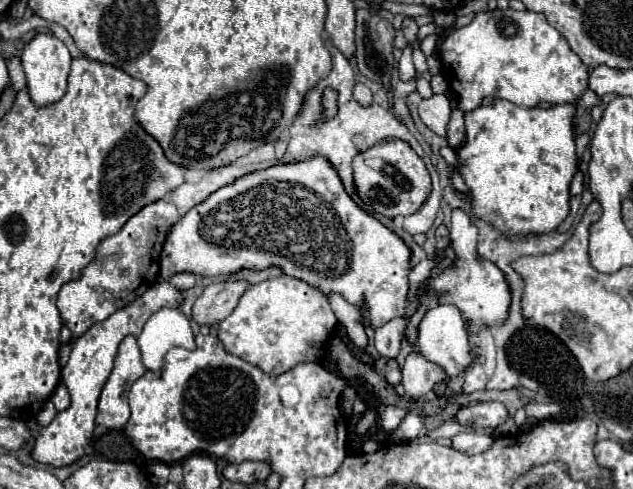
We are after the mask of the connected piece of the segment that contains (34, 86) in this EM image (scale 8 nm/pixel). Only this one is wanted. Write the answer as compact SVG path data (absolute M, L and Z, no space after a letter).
M37 34L33 40L29 40L23 48L21 54L21 64L27 76L27 88L29 94L33 98L33 102L37 106L47 106L53 104L57 100L61 100L61 96L67 90L67 76L69 76L69 66L71 66L71 54L67 50L67 46L51 36L51 34Z

